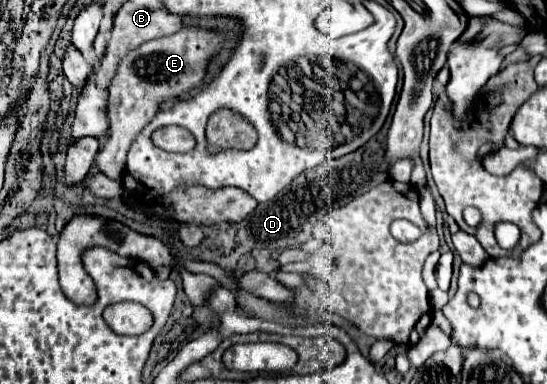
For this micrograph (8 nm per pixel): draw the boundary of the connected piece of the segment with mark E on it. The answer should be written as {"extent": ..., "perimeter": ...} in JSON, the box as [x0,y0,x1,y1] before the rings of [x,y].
{"extent":[94,29,222,181],"perimeter":[[[180,29],[174,35],[152,39],[140,47],[128,51],[118,67],[116,75],[108,85],[108,119],[110,119],[110,137],[106,139],[100,153],[94,157],[94,165],[100,173],[108,175],[114,181],[122,179],[126,153],[134,137],[142,131],[146,123],[158,113],[162,99],[178,97],[194,87],[198,87],[206,73],[208,59],[220,49],[222,37],[216,31],[204,29]]]}

